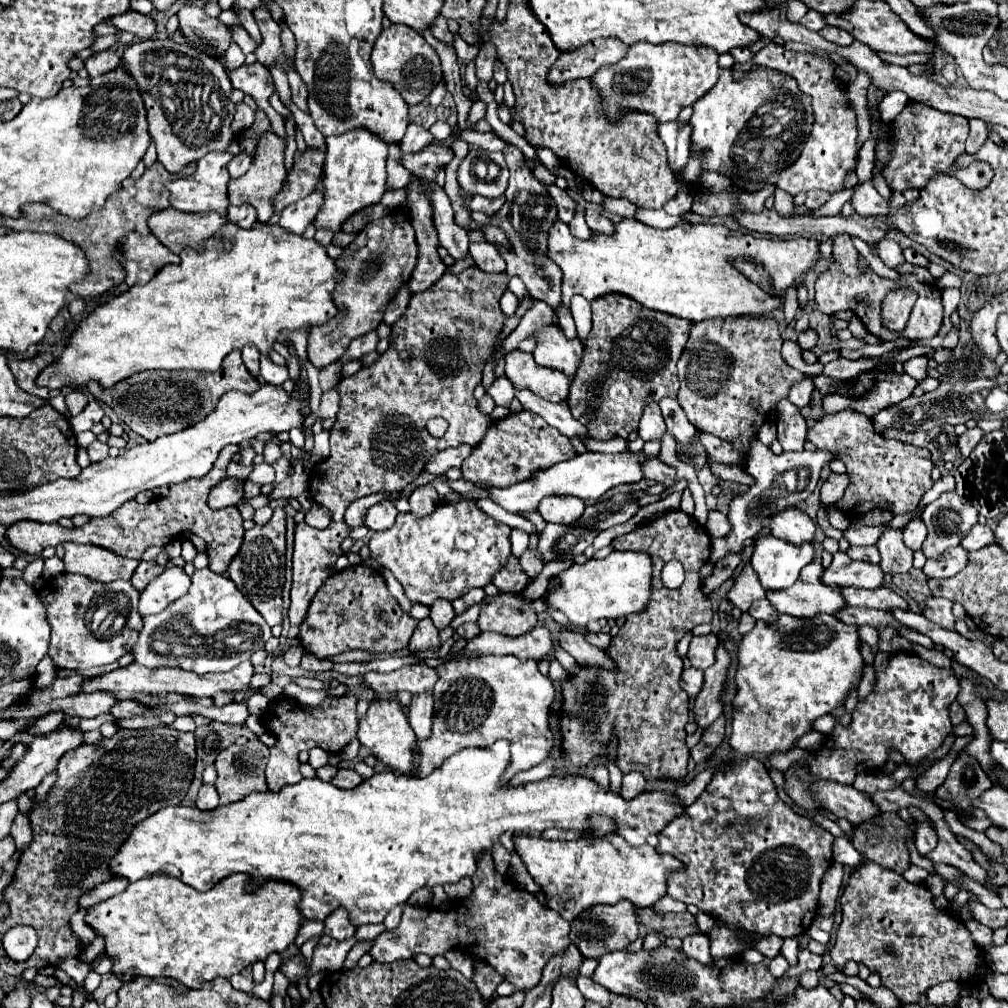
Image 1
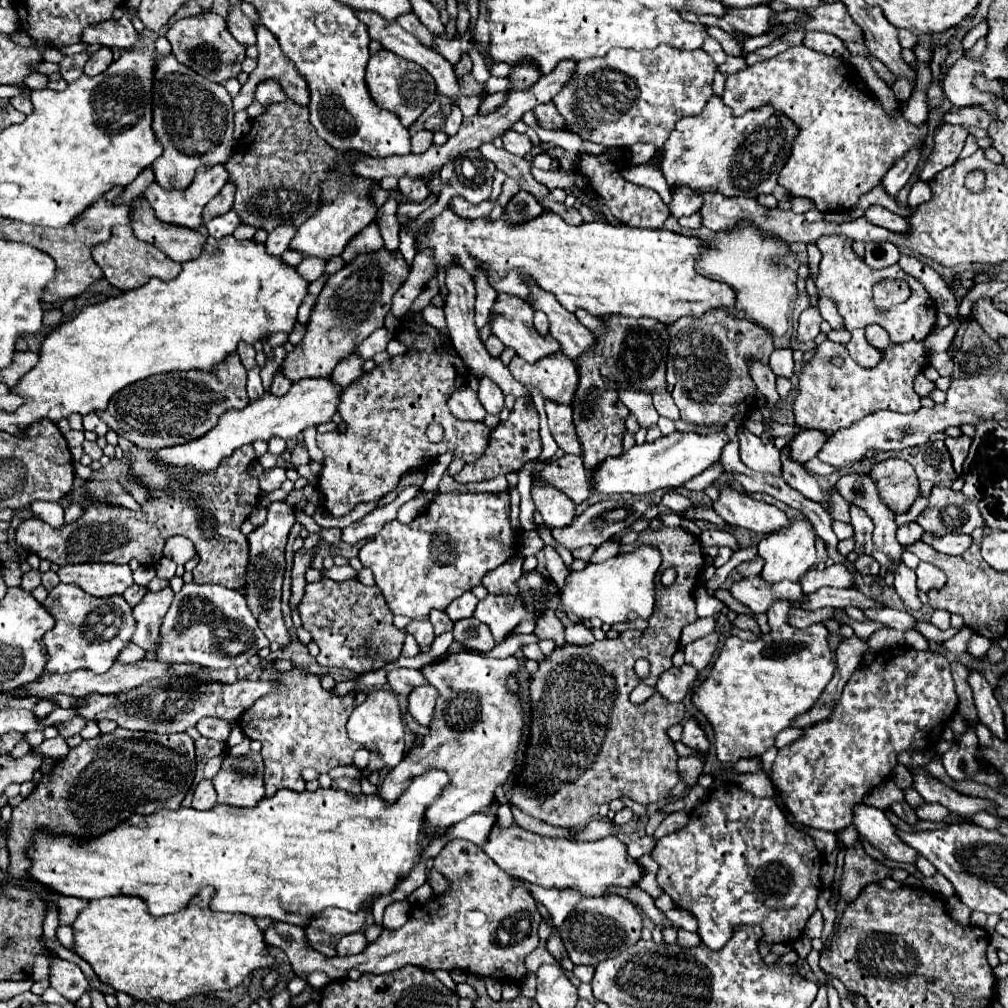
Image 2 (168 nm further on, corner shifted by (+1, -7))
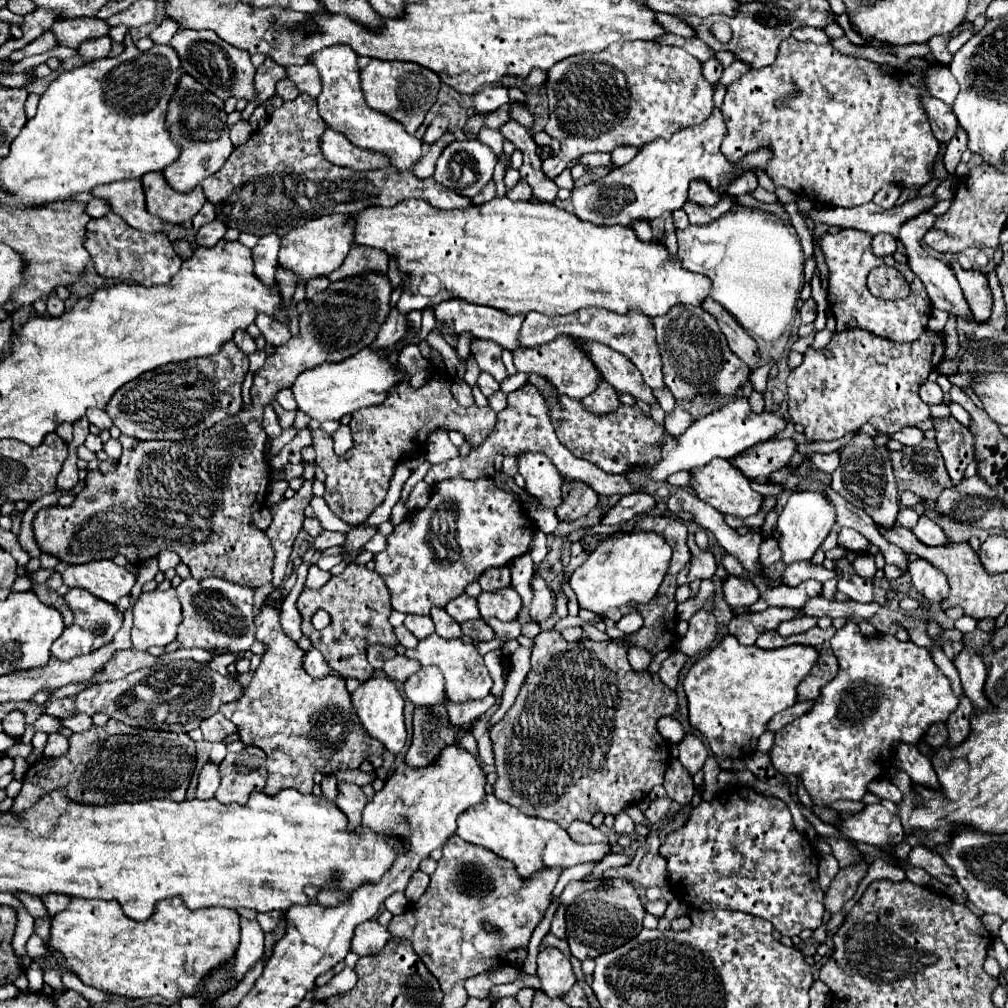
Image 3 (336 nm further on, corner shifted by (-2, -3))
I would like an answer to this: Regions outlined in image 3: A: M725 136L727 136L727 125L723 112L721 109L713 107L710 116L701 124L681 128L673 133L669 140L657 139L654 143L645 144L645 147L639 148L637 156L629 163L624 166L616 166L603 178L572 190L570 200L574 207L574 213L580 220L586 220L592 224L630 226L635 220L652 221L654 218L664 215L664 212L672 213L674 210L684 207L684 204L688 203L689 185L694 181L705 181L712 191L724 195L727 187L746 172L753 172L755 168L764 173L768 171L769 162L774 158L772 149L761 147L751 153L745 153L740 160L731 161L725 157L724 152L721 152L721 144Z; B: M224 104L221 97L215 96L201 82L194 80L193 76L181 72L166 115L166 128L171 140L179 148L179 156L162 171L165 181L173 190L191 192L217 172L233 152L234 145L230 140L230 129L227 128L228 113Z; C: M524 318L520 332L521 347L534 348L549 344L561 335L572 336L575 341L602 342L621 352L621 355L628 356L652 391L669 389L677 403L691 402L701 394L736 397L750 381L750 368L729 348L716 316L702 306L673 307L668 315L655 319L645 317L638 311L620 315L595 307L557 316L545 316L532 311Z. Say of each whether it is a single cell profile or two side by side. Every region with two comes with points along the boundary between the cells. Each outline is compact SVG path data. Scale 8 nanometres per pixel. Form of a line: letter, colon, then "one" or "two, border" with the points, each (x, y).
A: one
B: one
C: two, border (652, 319), (655, 343), (660, 356), (664, 383), (667, 388)

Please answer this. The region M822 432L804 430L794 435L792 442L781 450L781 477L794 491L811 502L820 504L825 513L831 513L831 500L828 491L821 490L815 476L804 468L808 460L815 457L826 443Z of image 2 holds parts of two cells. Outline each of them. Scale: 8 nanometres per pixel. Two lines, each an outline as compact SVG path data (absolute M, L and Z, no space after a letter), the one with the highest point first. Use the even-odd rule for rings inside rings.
M804 430L794 435L792 442L788 444L790 458L798 464L806 464L808 460L815 457L826 443L827 437L822 432L814 430Z
M788 445L781 450L781 477L794 491L811 502L820 504L825 513L831 513L831 500L828 491L821 490L815 476L804 469L803 464L798 464L790 458Z

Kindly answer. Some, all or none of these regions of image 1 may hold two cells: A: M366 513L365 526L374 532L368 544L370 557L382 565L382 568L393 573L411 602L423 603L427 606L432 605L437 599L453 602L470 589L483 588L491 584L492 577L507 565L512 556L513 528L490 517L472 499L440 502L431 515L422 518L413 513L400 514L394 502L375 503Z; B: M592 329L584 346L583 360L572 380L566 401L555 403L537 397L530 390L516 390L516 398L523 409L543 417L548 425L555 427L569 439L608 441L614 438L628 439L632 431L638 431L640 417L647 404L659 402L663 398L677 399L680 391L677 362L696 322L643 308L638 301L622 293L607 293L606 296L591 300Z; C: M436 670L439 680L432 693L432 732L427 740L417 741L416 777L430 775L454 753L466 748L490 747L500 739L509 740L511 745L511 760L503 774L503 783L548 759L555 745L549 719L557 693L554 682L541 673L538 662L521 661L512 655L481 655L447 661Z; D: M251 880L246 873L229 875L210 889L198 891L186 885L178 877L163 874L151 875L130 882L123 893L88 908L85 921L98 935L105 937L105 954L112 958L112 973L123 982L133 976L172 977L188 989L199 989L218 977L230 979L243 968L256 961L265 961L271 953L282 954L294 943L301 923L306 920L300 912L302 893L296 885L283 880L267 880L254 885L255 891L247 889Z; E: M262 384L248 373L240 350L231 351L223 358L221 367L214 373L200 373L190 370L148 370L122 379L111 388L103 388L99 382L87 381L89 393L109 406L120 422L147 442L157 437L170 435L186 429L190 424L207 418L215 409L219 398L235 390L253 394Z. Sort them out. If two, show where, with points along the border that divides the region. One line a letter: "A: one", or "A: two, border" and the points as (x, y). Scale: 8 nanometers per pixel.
A: two, border (399, 513), (392, 525), (385, 530), (374, 532)
B: two, border (567, 399), (567, 404), (574, 417), (586, 426), (594, 439)
C: one
D: one
E: one

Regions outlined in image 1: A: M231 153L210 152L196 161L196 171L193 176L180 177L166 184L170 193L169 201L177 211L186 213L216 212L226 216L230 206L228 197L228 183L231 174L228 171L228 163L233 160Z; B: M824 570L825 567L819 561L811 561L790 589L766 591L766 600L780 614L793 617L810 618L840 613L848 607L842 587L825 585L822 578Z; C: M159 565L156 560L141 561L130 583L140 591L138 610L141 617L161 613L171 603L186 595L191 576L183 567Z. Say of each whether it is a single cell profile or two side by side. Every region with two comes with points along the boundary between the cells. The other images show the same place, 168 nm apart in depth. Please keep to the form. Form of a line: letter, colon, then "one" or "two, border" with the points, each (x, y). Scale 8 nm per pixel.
A: one
B: one
C: two, border (165, 570), (157, 574), (142, 591)

